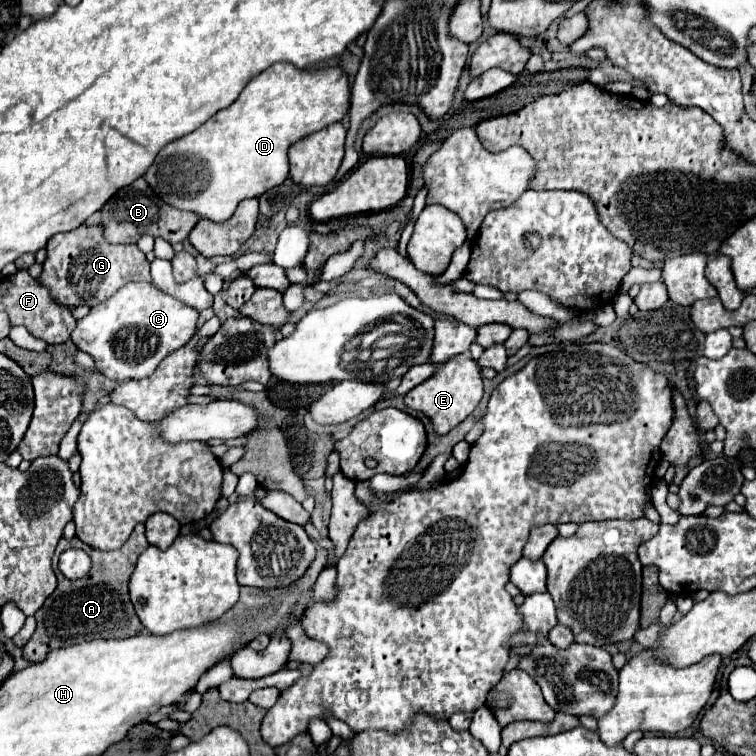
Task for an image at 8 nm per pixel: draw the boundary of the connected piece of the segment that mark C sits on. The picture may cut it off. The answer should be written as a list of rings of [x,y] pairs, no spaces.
[[[129,282],[109,300],[91,308],[71,334],[75,346],[93,356],[97,370],[111,380],[145,378],[153,374],[165,354],[185,346],[197,332],[199,312],[185,302],[163,294],[149,282]]]

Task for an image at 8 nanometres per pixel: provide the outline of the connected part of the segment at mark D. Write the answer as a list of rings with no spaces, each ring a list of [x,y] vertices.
[[[273,64],[253,76],[231,106],[219,110],[191,134],[169,142],[145,172],[145,180],[169,206],[195,212],[213,222],[225,222],[233,216],[241,200],[261,196],[265,190],[279,186],[287,178],[289,146],[333,122],[339,122],[349,110],[349,96],[349,80],[339,68],[297,70],[291,64]]]

